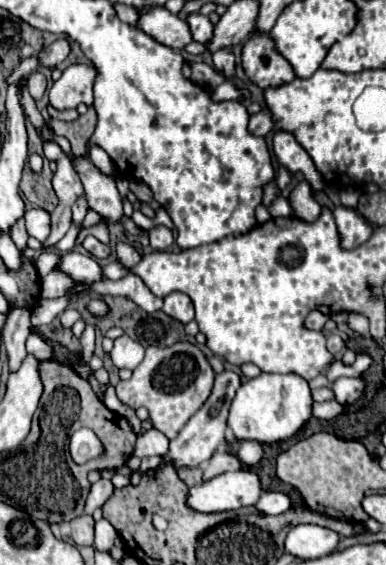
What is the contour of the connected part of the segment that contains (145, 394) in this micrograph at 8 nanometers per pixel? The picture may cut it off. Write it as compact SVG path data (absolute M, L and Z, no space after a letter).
M176 343L170 347L148 347L144 361L134 369L132 377L116 385L116 395L134 411L138 407L146 407L152 425L172 439L204 405L212 391L212 383L214 371L202 351L192 343Z

